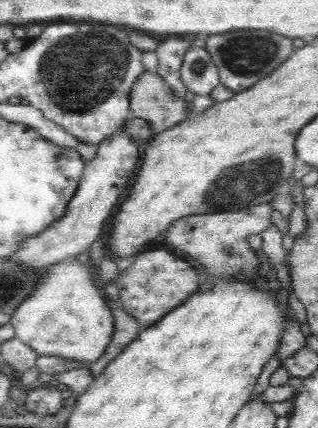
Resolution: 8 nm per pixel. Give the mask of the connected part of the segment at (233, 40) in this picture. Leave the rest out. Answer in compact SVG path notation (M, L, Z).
M233 30L210 36L205 48L218 68L220 84L232 90L234 94L251 88L262 78L269 76L296 50L293 38L279 36L270 30Z

